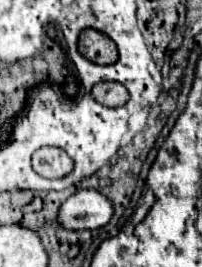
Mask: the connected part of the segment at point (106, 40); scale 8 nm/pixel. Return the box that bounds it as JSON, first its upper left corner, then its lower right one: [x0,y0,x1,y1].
[78,29,118,65]

